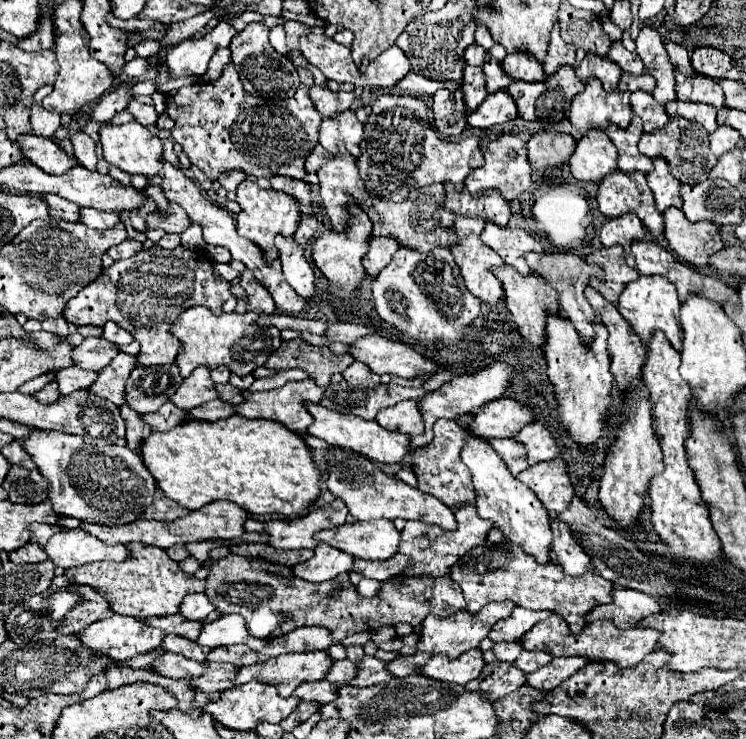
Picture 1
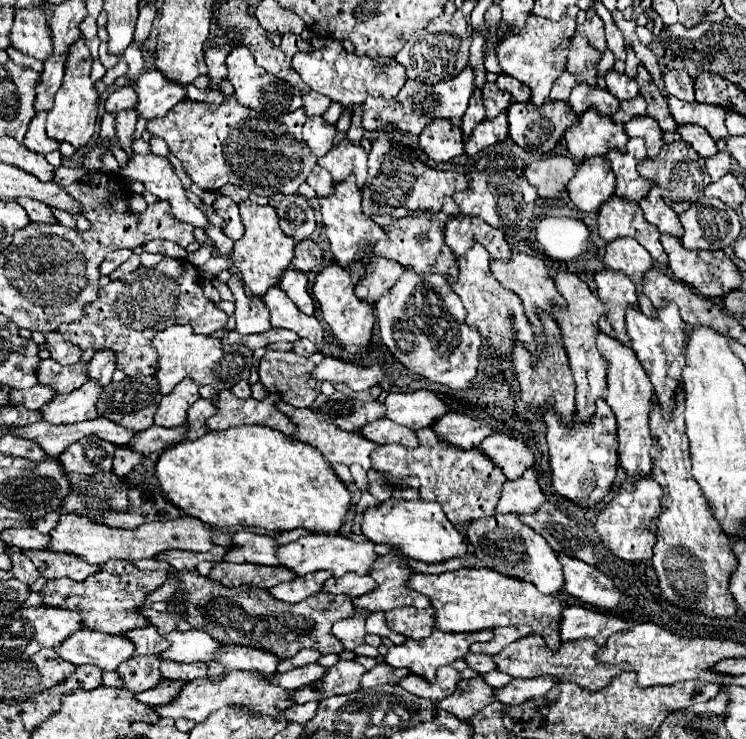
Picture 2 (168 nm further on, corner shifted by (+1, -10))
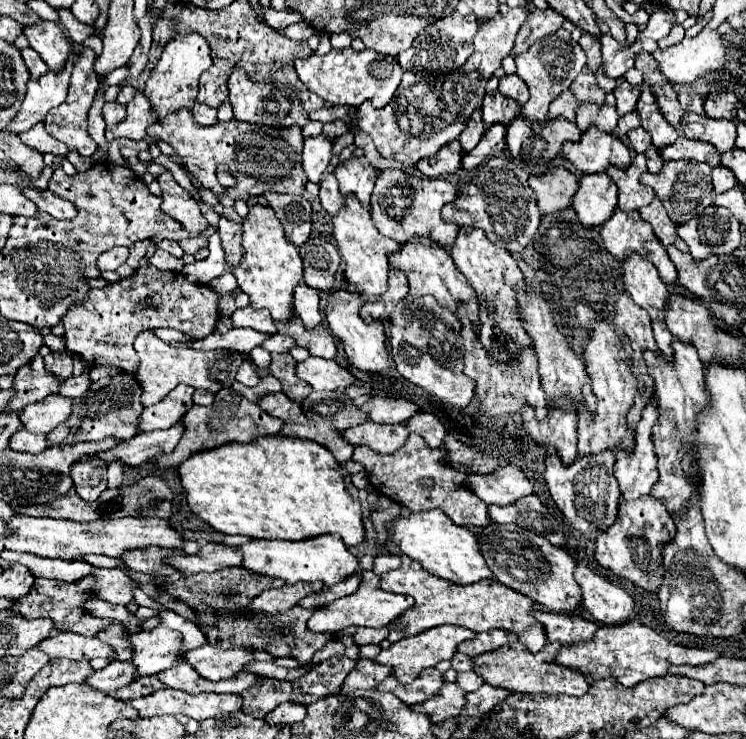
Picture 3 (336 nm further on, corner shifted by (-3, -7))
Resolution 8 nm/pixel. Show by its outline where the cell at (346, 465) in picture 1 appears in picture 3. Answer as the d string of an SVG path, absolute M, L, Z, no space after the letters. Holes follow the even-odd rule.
M441 509L411 513L409 517L399 515L397 519L393 519L393 529L389 531L389 537L393 545L401 549L403 555L419 561L421 567L433 575L439 575L459 585L477 583L481 579L493 579L491 569L479 553L475 533L471 533L467 527L449 521L449 517L445 517Z

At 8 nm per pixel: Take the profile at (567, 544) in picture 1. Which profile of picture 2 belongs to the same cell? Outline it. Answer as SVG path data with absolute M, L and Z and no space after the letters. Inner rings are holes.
M559 554L559 560L565 572L565 590L569 596L577 598L587 608L597 608L599 612L613 612L617 608L621 592L609 576L595 566L565 554Z

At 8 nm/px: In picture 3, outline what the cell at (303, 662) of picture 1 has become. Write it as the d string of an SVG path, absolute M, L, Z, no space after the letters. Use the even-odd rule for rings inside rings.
M161 689L141 699L129 701L141 717L157 717L157 715L187 715L197 721L209 717L221 717L227 713L241 711L241 695L235 693L203 693L191 695L179 689Z

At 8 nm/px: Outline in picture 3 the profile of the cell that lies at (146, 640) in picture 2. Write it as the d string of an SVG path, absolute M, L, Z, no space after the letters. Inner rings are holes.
M109 625L109 629L101 631L97 635L101 641L105 641L107 645L113 645L113 649L117 651L117 659L119 661L129 661L133 659L133 649L129 649L129 633L125 631L123 625Z

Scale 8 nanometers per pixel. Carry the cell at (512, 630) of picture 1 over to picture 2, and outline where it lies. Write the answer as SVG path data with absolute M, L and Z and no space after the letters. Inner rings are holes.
M513 626L513 628L497 628L493 630L493 638L489 642L483 642L483 644L471 644L469 646L469 652L477 652L477 654L487 654L487 656L493 656L497 652L501 652L501 648L505 648L507 644L519 640L519 638L525 638L531 634L531 628L525 628L525 626Z

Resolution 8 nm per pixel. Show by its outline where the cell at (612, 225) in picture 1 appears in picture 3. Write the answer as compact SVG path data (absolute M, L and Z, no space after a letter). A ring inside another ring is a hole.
M629 253L629 257L621 259L623 269L623 283L625 291L631 295L631 299L641 305L653 323L653 333L659 351L669 359L673 355L671 339L663 317L665 317L665 299L667 299L667 285L661 281L655 265L649 265L645 257L639 253Z

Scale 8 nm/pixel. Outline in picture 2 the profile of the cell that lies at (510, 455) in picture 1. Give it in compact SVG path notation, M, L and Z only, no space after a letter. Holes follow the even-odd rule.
M421 428L415 432L419 446L413 450L401 448L399 444L377 446L371 452L371 468L389 476L389 484L393 488L415 488L419 490L421 500L439 502L447 518L455 526L463 526L467 522L493 516L493 504L497 504L497 492L501 492L501 484L507 480L493 462L471 450L457 450L445 442L441 442L431 428Z

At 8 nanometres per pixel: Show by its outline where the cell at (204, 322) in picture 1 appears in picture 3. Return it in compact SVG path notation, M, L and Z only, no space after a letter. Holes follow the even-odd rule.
M153 331L139 333L139 337L135 339L135 351L141 359L141 367L135 373L135 377L139 379L139 383L143 387L141 401L145 407L159 403L177 383L185 383L195 389L201 387L211 393L217 393L223 387L231 387L239 367L245 361L245 357L239 351L219 351L217 359L209 361L207 351L195 351L191 347L173 347L173 345L161 341Z

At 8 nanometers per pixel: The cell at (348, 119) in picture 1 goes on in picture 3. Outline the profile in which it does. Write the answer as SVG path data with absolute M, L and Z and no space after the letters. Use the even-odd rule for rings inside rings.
M349 157L335 167L335 177L343 195L355 193L363 207L369 207L369 197L377 179L377 171L369 165L365 157Z

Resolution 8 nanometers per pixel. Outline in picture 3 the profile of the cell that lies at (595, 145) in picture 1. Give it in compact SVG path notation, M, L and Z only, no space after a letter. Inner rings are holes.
M589 173L579 179L573 209L585 227L603 225L617 207L617 185L607 173Z

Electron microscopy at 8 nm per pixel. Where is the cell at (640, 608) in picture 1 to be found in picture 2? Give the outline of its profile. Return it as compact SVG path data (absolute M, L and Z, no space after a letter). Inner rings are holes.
M571 606L561 612L559 638L561 642L591 638L595 644L601 646L613 632L621 632L629 626L631 624L619 616L593 612L583 606Z

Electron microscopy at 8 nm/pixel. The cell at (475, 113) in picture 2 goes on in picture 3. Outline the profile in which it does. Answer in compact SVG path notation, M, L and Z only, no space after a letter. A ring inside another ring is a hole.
M477 109L477 111L471 115L471 119L469 119L465 131L459 135L459 141L461 141L463 153L471 151L471 149L479 143L479 139L481 139L483 133L485 133L485 123L481 121L481 109Z

